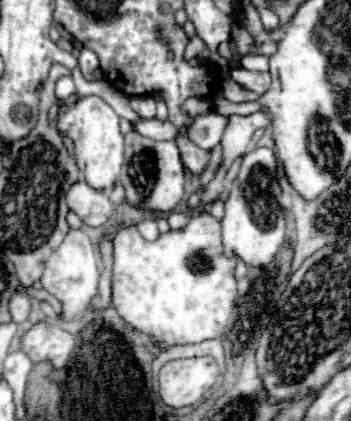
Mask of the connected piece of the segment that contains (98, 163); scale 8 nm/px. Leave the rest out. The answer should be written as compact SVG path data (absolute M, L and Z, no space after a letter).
M98 95L80 97L74 107L60 111L58 129L74 141L76 163L84 175L84 181L90 187L96 187L96 191L110 191L118 181L124 159L124 137L120 133L120 117L114 109Z

